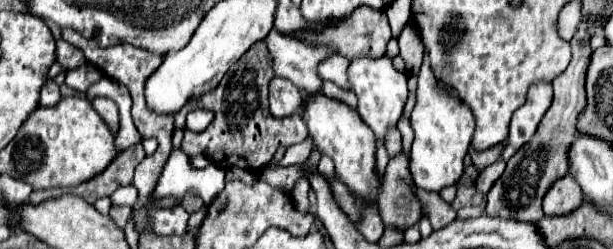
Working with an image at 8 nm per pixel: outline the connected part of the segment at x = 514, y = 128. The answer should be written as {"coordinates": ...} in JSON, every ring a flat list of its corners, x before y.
{"coordinates":[[539,81,535,85,529,87,527,93,527,101,523,107,519,107,511,119,511,131,509,131,509,143,503,149,503,159,507,161,513,153,519,151,519,147,523,147,535,133,541,117,545,115,547,107,551,105,551,97,553,97,553,89,551,83]]}

